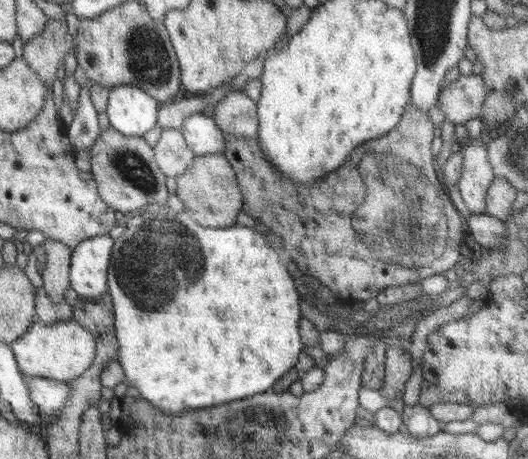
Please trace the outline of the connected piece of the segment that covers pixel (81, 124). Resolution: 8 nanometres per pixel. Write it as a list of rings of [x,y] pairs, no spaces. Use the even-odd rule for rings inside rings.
[[[87,87],[81,88],[77,107],[78,114],[74,116],[74,120],[66,132],[66,136],[70,138],[70,144],[78,150],[90,148],[102,132],[98,122],[99,114],[92,105],[89,89]]]

